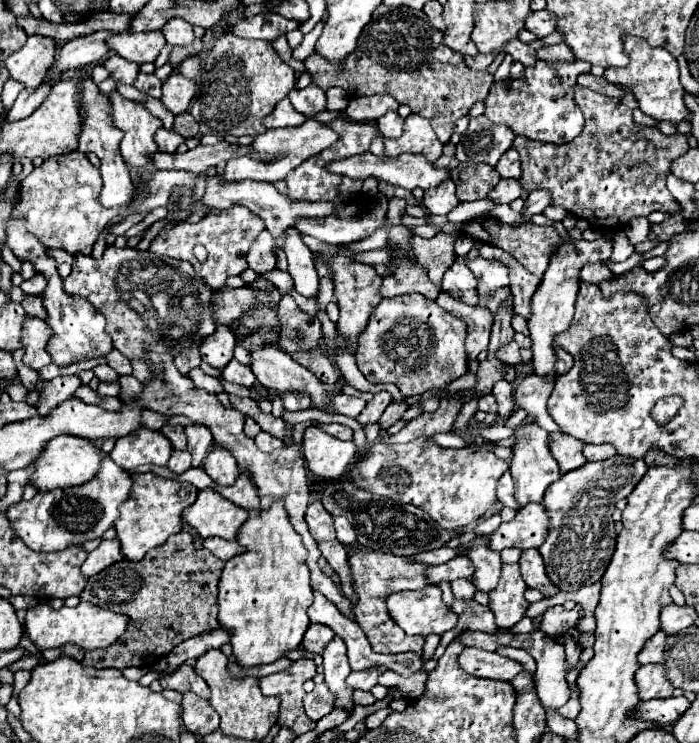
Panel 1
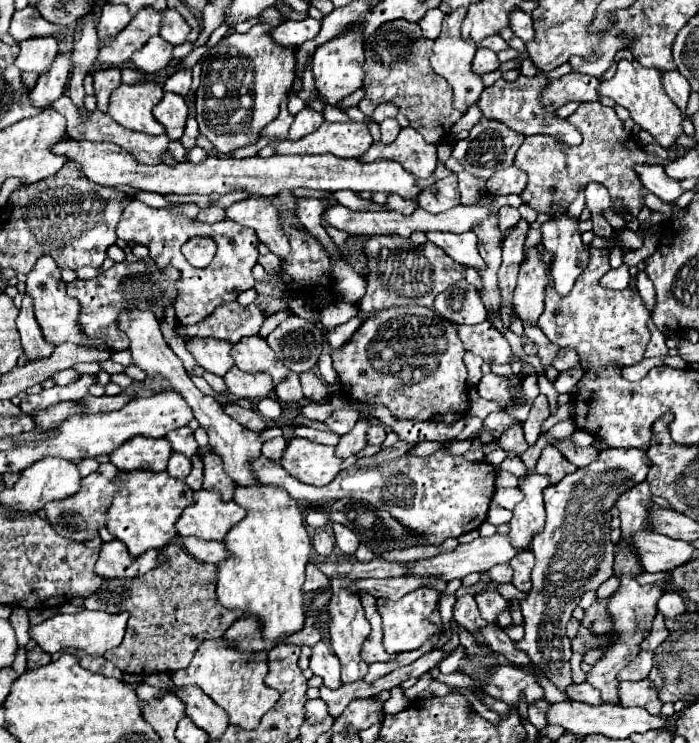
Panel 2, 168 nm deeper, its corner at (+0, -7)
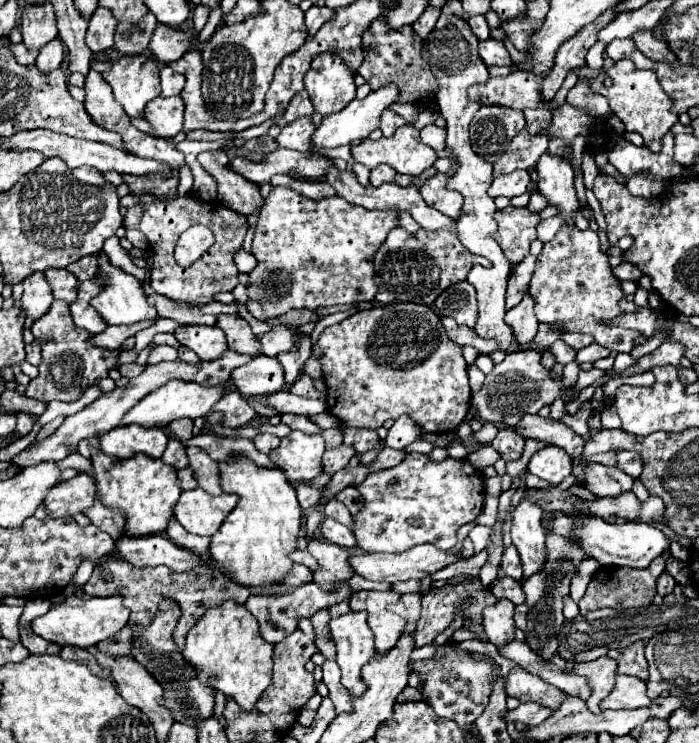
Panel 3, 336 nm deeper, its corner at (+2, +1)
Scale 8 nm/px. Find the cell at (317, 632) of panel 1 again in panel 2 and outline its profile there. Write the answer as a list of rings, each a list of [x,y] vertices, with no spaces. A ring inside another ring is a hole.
[[[321,640],[319,644],[315,644],[311,648],[311,664],[309,668],[313,670],[315,676],[321,676],[323,678],[323,684],[331,690],[337,690],[341,686],[341,680],[339,680],[339,674],[341,674],[341,664],[337,660],[337,656],[333,654],[329,642]]]

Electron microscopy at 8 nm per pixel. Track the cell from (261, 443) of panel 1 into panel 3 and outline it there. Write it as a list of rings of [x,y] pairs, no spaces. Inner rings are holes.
[[[259,434],[259,436],[253,438],[253,442],[255,442],[255,446],[257,446],[261,452],[265,452],[265,454],[269,454],[271,450],[275,450],[275,448],[279,446],[279,438],[273,436],[273,434]]]

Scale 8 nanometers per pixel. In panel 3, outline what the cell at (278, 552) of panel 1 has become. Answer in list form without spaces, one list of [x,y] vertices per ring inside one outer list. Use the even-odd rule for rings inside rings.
[[[231,458],[219,464],[223,492],[239,494],[235,510],[225,518],[221,528],[211,536],[211,558],[225,568],[237,584],[249,586],[257,594],[271,594],[291,572],[291,552],[297,550],[301,530],[301,506],[285,472],[277,468],[261,468],[249,458]]]

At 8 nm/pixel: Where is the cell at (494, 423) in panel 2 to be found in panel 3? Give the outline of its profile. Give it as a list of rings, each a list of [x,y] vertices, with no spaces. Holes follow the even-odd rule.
[[[525,414],[525,418],[521,418],[521,422],[517,422],[517,426],[513,426],[513,430],[517,434],[521,434],[523,438],[535,438],[539,442],[559,446],[571,458],[579,458],[583,452],[585,440],[559,420],[541,418],[539,414]]]

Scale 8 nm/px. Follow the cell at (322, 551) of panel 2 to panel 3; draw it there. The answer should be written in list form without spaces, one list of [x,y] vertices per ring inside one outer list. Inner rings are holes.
[[[313,538],[309,540],[307,550],[317,558],[321,566],[321,572],[313,574],[315,582],[319,582],[321,586],[329,588],[331,582],[349,580],[353,576],[353,570],[349,566],[349,552],[343,550],[341,546]]]

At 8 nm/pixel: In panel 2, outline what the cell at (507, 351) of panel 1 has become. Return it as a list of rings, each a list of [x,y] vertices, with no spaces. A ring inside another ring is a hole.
[[[485,320],[479,326],[457,326],[457,334],[465,350],[481,356],[487,364],[511,362],[511,346],[497,328]]]

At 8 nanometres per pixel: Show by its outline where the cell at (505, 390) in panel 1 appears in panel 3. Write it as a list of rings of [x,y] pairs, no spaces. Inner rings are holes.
[[[511,428],[499,430],[499,434],[495,436],[495,440],[491,442],[491,446],[501,454],[501,458],[507,460],[515,460],[523,454],[525,448],[525,438],[519,436],[517,432],[513,432]]]

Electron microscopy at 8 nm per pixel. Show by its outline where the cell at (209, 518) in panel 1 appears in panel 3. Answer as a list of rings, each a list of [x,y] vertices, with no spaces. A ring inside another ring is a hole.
[[[195,488],[189,492],[181,492],[173,514],[187,532],[199,536],[213,536],[237,502],[237,494],[211,496],[205,490]]]

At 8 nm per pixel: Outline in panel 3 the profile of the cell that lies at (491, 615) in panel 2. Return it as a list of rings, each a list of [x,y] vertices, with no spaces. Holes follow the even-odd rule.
[[[507,598],[497,600],[493,606],[483,610],[483,626],[487,640],[495,646],[501,646],[515,638],[515,622],[513,622],[513,604]]]

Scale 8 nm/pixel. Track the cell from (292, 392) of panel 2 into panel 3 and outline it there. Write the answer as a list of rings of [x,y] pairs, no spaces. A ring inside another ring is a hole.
[[[309,336],[301,338],[291,352],[285,352],[285,354],[279,354],[279,356],[277,356],[277,360],[279,360],[281,366],[283,366],[287,386],[291,386],[291,384],[301,376],[303,364],[305,364],[305,360],[307,360],[309,356],[311,356],[311,338],[309,338]]]

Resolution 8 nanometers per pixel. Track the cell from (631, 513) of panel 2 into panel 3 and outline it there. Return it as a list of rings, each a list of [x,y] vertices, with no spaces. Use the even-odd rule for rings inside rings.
[[[591,464],[591,466],[573,466],[573,476],[585,484],[587,490],[591,490],[595,496],[619,496],[623,492],[629,492],[635,478],[629,478],[629,474],[621,472],[619,468],[603,466],[603,464]]]

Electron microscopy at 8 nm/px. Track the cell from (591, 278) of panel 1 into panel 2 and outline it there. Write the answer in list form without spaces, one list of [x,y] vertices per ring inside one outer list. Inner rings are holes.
[[[623,264],[623,266],[619,266],[617,270],[609,270],[609,272],[601,278],[601,284],[607,286],[607,288],[625,290],[625,288],[629,288],[629,280],[631,280],[629,268]]]

